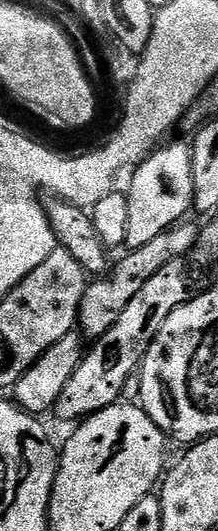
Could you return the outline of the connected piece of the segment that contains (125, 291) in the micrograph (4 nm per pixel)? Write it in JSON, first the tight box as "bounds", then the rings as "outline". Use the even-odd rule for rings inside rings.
{"bounds":[78,222,200,339],"outline":[[[179,222],[174,228],[163,232],[156,239],[153,239],[151,243],[145,244],[144,247],[126,252],[126,257],[116,266],[115,264],[112,266],[112,274],[102,278],[96,278],[88,284],[85,295],[82,296],[78,319],[80,330],[84,336],[88,338],[91,336],[91,339],[103,337],[113,327],[117,319],[121,317],[121,313],[129,305],[130,300],[137,295],[138,291],[141,291],[145,283],[161,267],[173,260],[190,254],[191,249],[199,237],[200,228],[189,222]]]}

